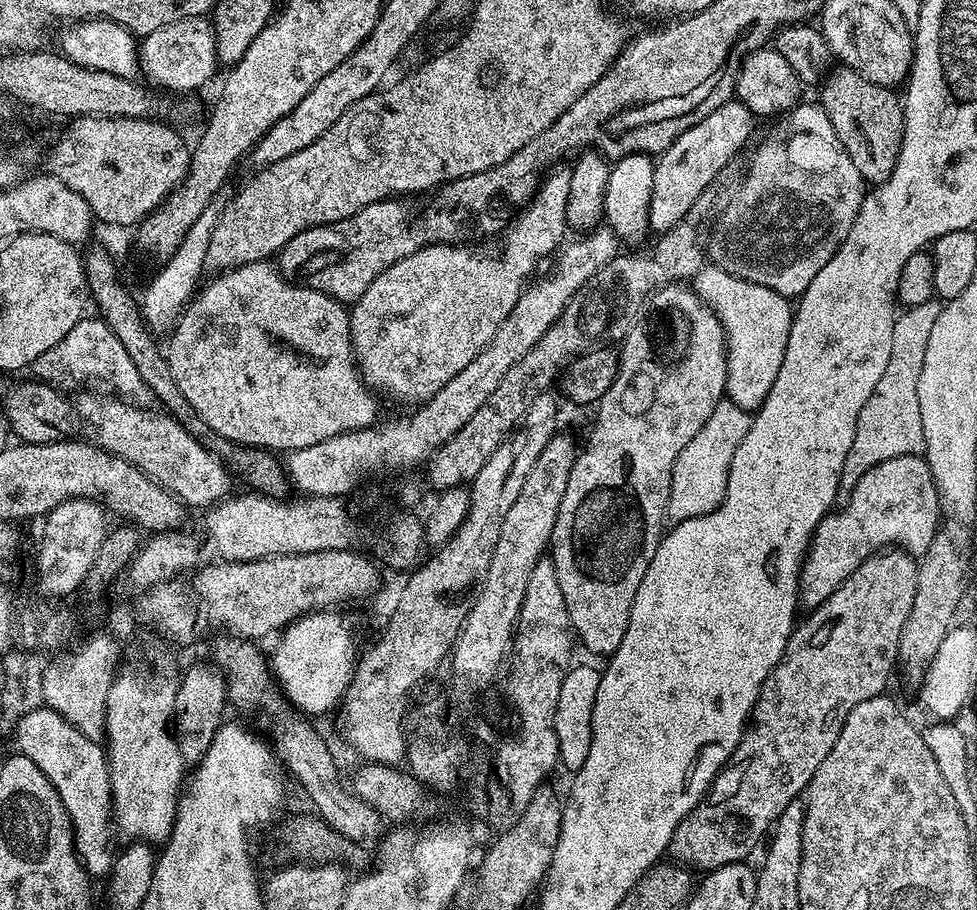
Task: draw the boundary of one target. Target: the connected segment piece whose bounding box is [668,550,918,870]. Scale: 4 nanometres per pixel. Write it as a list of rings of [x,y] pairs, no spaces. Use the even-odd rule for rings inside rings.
[[[903,550],[877,552],[869,560],[862,562],[862,566],[858,566],[858,570],[854,570],[854,574],[850,574],[850,578],[846,578],[846,582],[842,582],[842,586],[838,586],[838,590],[834,590],[834,594],[830,594],[830,598],[826,598],[826,602],[811,609],[807,613],[808,617],[805,618],[804,624],[802,620],[795,625],[792,637],[788,640],[788,645],[778,666],[772,668],[771,674],[766,678],[766,682],[758,694],[756,705],[752,707],[750,723],[745,727],[744,735],[740,738],[740,745],[732,752],[732,761],[720,769],[711,788],[704,793],[704,799],[692,807],[690,814],[686,814],[686,818],[682,818],[682,822],[674,830],[672,840],[668,843],[668,852],[673,861],[691,866],[693,869],[711,870],[727,864],[739,864],[749,859],[747,856],[759,846],[760,839],[762,839],[762,844],[765,837],[769,835],[770,829],[782,814],[782,810],[786,810],[786,806],[790,806],[790,802],[797,799],[807,789],[810,778],[814,778],[814,770],[818,770],[818,766],[822,766],[822,758],[826,758],[826,754],[830,754],[830,750],[834,750],[834,742],[838,742],[838,734],[842,734],[842,726],[846,722],[850,710],[854,710],[854,706],[858,706],[858,702],[866,702],[870,698],[881,695],[887,689],[884,687],[887,686],[892,672],[894,676],[894,669],[898,664],[896,655],[898,654],[898,642],[902,638],[902,626],[906,626],[906,618],[910,618],[910,606],[914,606],[914,590],[918,590],[917,561]]]

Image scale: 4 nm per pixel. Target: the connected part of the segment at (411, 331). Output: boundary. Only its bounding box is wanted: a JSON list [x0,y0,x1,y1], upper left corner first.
[350,166,570,402]

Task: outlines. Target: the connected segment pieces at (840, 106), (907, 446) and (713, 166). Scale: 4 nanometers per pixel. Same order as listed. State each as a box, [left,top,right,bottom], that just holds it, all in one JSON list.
[[818,67,904,186],[843,298,942,490],[650,100,754,234]]

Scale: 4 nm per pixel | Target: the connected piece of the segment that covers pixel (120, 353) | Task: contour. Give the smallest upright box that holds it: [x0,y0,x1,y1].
[38,318,145,398]

